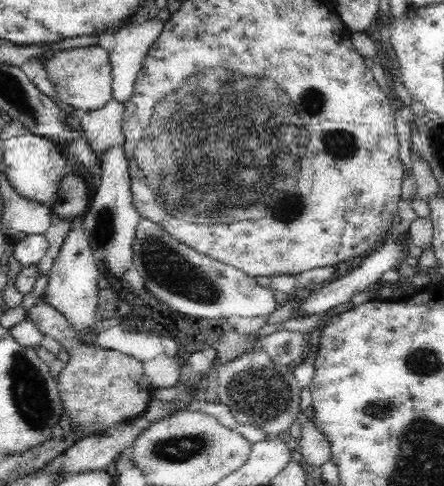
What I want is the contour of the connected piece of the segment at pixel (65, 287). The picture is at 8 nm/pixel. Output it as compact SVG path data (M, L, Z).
M83 225L71 226L63 243L61 243L61 249L59 249L52 269L47 275L47 285L40 296L40 301L55 308L67 318L75 338L81 344L91 347L98 347L98 333L93 325L98 319L96 312L97 283L102 273L99 263L93 259L93 251L91 251L88 235L83 230Z

